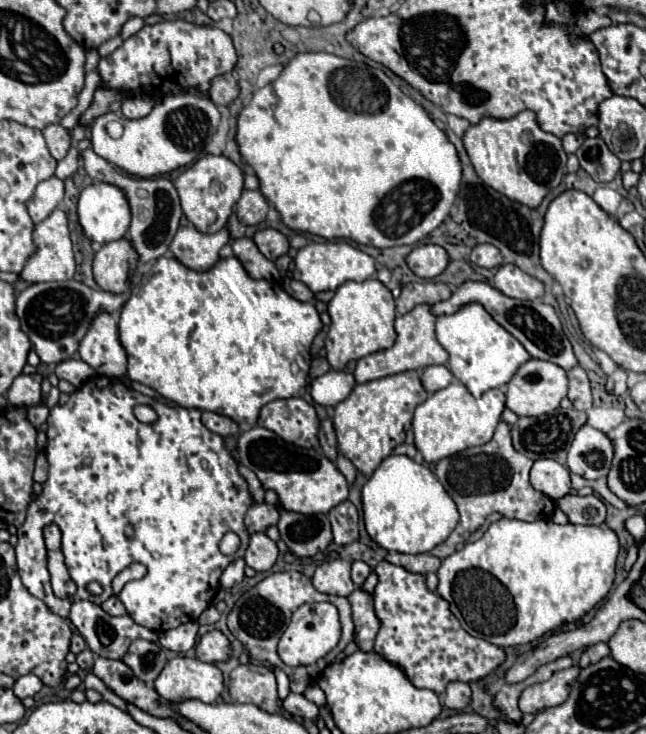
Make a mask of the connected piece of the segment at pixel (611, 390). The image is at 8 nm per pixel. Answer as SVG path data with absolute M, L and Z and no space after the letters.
M618 368L614 374L608 376L608 382L606 382L606 392L608 394L614 394L614 396L622 396L626 394L626 370Z

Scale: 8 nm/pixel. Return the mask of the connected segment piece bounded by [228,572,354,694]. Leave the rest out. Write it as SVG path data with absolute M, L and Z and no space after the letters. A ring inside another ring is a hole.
M276 572L276 574L270 574L266 576L262 582L258 582L254 588L250 588L248 592L244 592L238 602L234 604L234 608L230 610L228 614L228 630L244 644L244 648L250 652L252 658L256 660L266 660L270 662L272 666L278 666L280 670L284 670L290 678L290 690L292 692L304 692L306 686L310 686L312 682L318 680L320 672L332 664L336 660L336 656L346 648L346 644L352 640L354 636L354 624L352 624L352 614L350 614L350 602L348 598L340 598L340 596L328 596L328 594L322 594L318 592L314 586L312 586L312 580L306 578L304 574L300 572ZM310 602L332 602L336 608L338 608L338 614L340 614L340 624L342 624L342 638L338 642L338 646L328 654L328 658L324 660L318 660L316 664L312 666L298 666L298 668L292 668L292 666L286 666L284 662L280 662L278 654L276 654L276 644L278 644L278 638L280 634L284 632L286 624L290 622L290 616L292 612L302 606L302 604L310 604Z

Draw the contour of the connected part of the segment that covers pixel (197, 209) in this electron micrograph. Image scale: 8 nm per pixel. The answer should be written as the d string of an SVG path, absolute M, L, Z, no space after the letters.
M208 154L208 156L200 158L198 162L194 162L190 168L186 168L174 180L174 186L180 196L182 212L194 224L194 228L202 234L214 234L226 226L228 216L232 214L232 206L238 202L238 198L242 194L244 174L228 158Z

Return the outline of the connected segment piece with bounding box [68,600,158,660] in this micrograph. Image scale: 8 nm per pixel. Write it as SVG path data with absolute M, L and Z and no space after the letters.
M88 600L74 602L68 618L78 628L78 632L84 636L88 648L96 656L102 656L102 658L116 658L116 660L120 660L126 654L130 642L134 642L138 638L144 638L144 640L150 640L150 642L158 642L158 634L154 630L148 630L148 628L136 624L130 616L110 616L98 604L88 602Z

